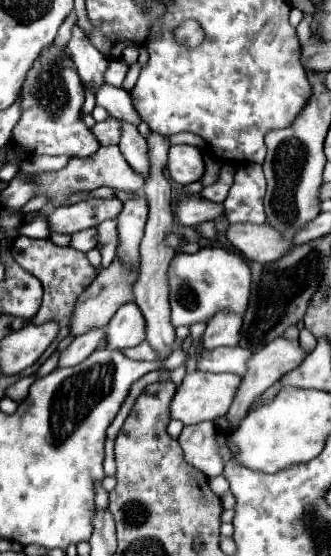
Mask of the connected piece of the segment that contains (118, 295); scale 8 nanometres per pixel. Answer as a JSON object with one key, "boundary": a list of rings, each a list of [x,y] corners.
{"boundary":[[[113,260],[109,268],[99,270],[93,284],[79,296],[73,316],[71,316],[71,336],[81,336],[89,328],[105,328],[121,304],[133,300],[133,284],[137,280],[137,270],[129,270],[121,260]]]}

